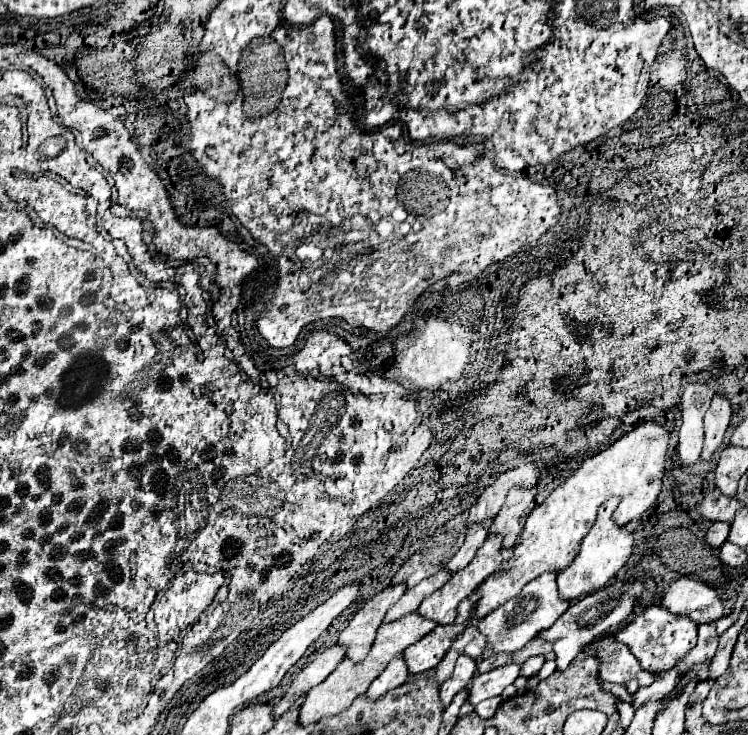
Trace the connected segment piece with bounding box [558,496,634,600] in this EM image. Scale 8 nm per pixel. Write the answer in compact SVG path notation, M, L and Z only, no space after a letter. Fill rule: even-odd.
M615 496L599 507L598 520L592 526L592 530L588 532L588 536L582 540L578 556L574 558L574 562L568 568L564 568L558 574L558 590L560 590L562 598L578 600L586 594L596 592L598 588L606 586L606 582L628 562L628 558L632 554L632 546L634 546L634 536L626 526L612 522L612 514L619 502L620 498Z

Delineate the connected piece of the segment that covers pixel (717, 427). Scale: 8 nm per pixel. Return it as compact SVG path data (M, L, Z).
M716 394L710 404L710 410L704 416L706 438L704 438L702 460L710 460L712 454L720 448L724 432L730 426L730 420L732 420L732 404L724 396Z

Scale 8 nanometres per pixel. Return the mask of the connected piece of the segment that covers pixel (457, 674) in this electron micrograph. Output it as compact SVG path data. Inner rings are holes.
M464 654L458 656L452 676L440 686L440 700L442 700L444 706L450 704L450 700L470 684L470 680L474 676L474 670L476 670L476 660L474 658L464 656Z

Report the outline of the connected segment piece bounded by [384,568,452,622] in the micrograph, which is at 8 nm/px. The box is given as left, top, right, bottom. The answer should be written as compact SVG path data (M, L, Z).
M442 568L442 570L438 570L434 576L422 580L420 584L416 584L414 588L410 588L410 590L388 610L384 622L392 622L392 620L398 620L398 618L414 612L414 610L422 604L422 600L428 598L430 594L434 594L438 588L442 588L442 586L450 580L450 576L452 576L452 572L446 572L446 568Z

